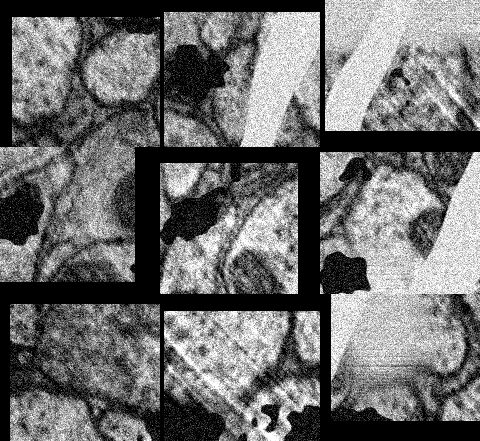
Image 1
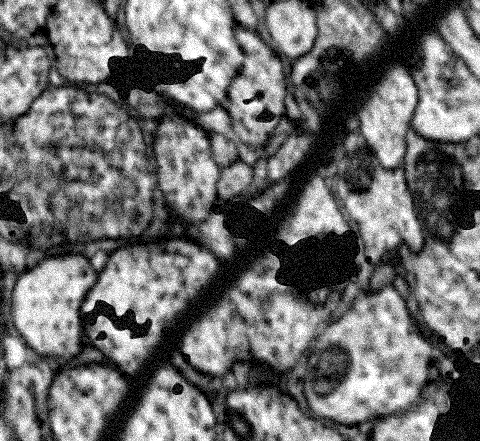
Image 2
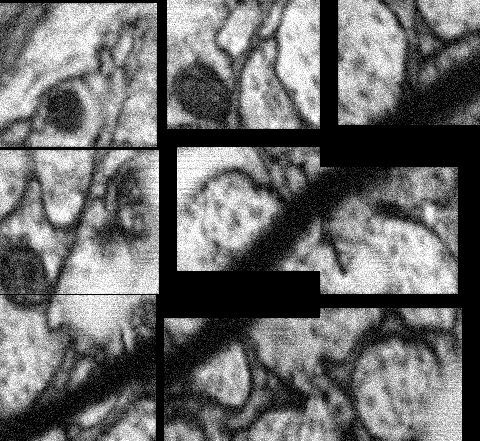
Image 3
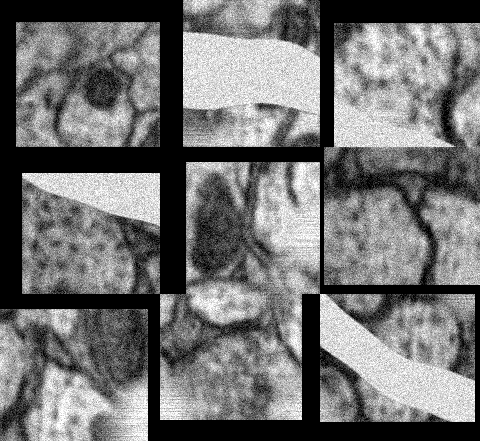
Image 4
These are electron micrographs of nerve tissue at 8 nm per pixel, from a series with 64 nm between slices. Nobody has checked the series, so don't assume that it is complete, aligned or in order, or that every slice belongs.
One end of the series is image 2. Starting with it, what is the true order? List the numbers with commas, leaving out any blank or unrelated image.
2, 4, 1, 3

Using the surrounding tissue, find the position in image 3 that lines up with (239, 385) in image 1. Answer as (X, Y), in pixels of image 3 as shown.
(346, 333)

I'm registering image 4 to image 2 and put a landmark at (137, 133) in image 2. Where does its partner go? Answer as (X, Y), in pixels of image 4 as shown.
(185, 363)

